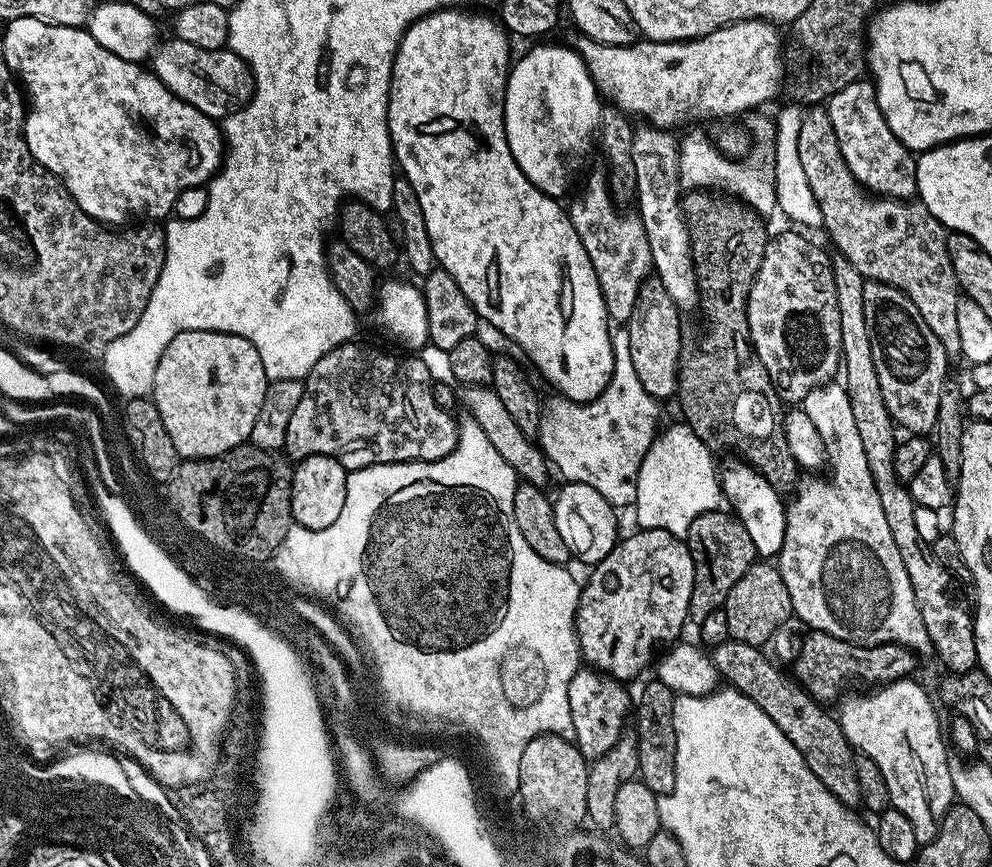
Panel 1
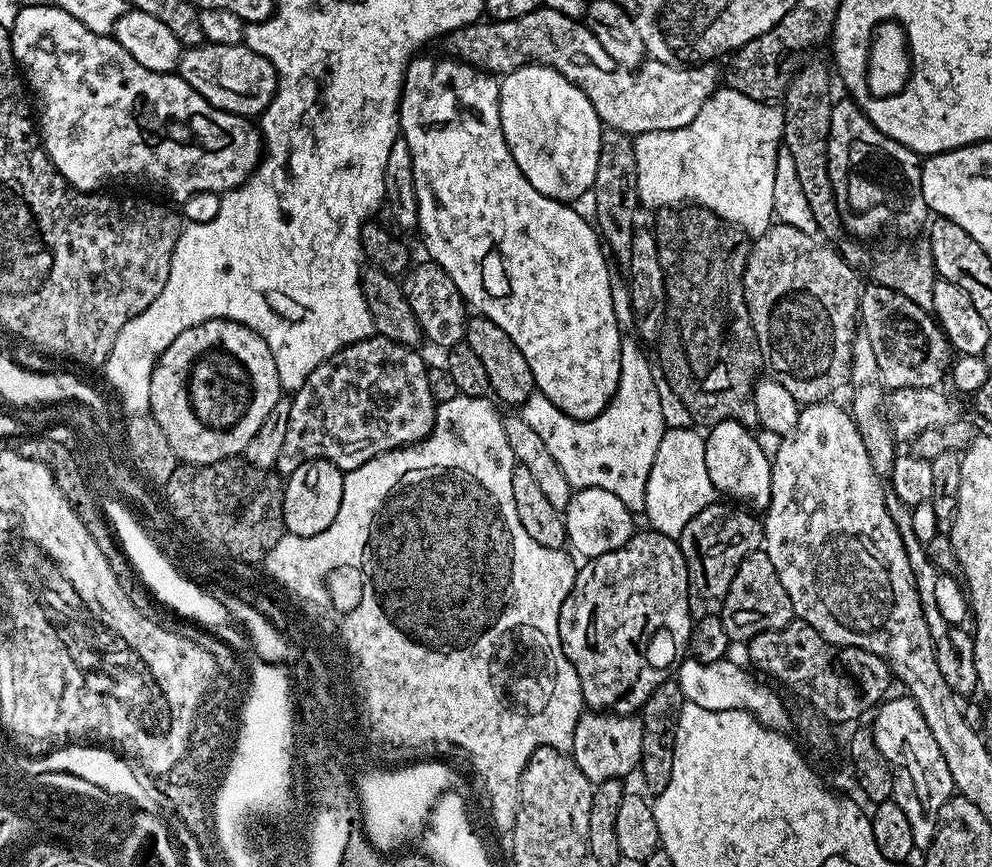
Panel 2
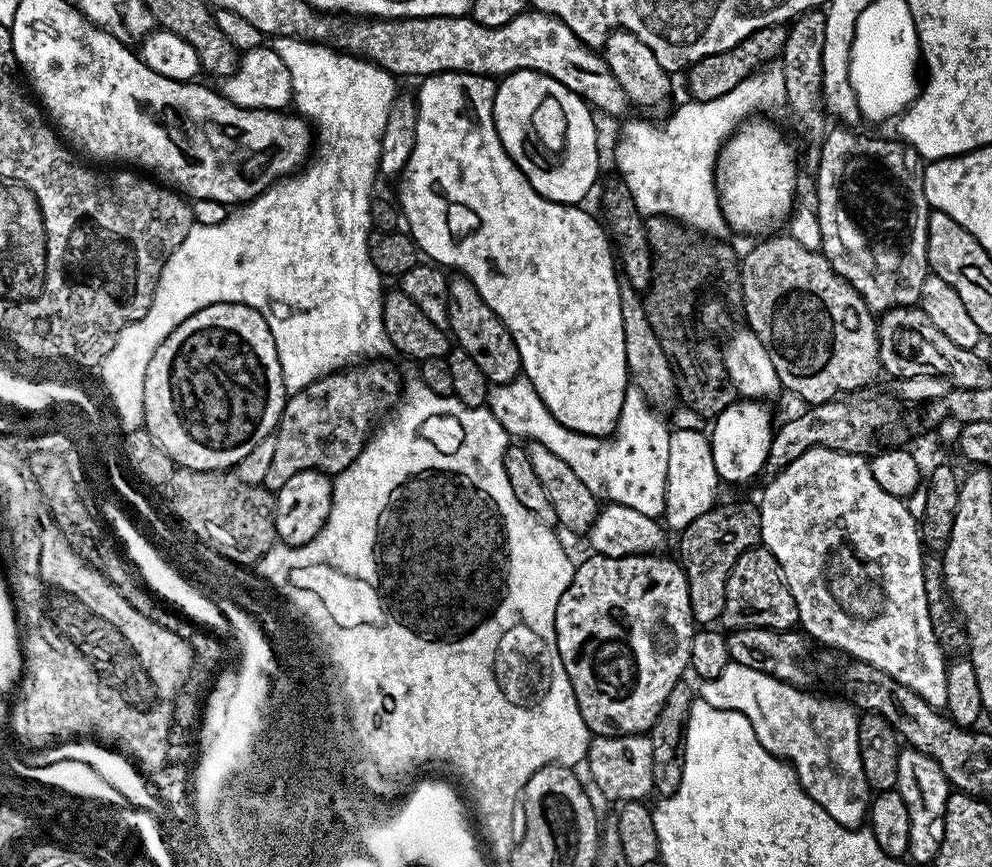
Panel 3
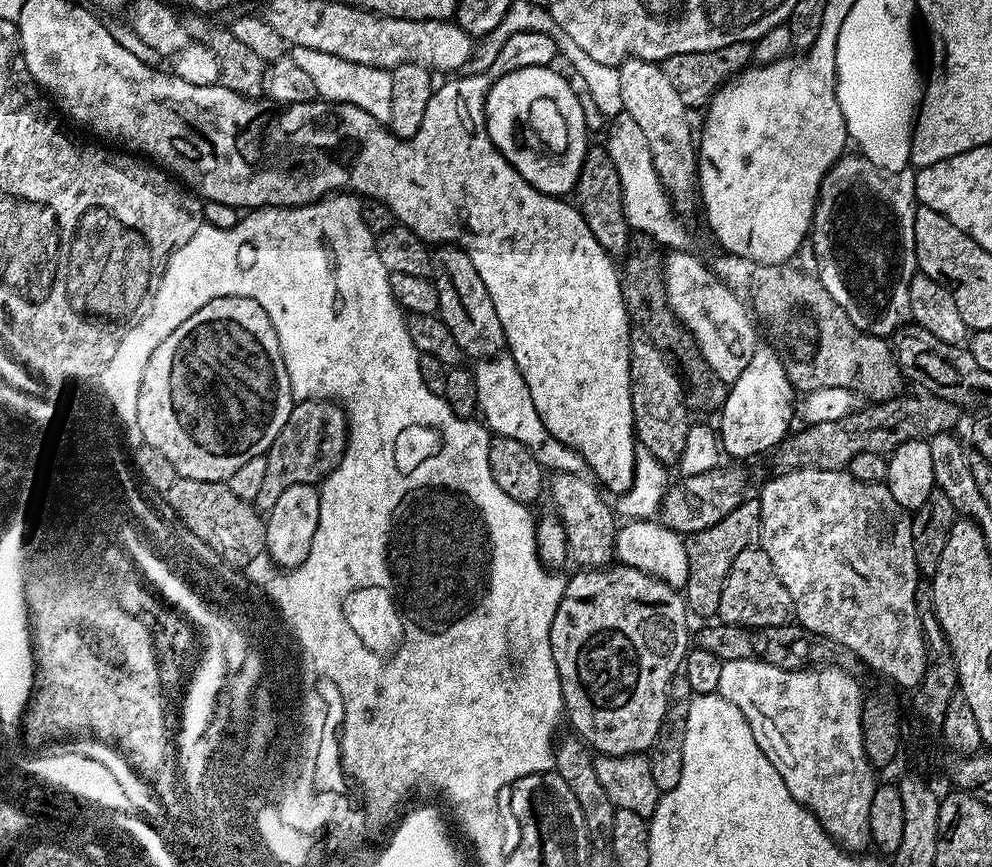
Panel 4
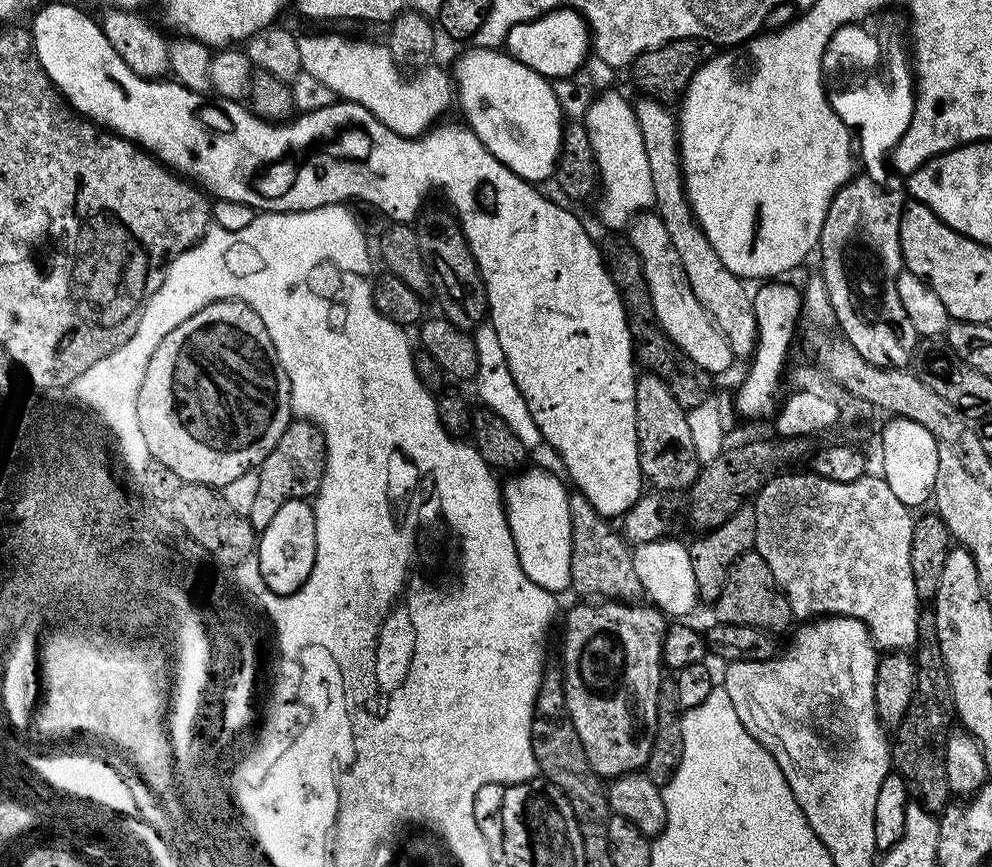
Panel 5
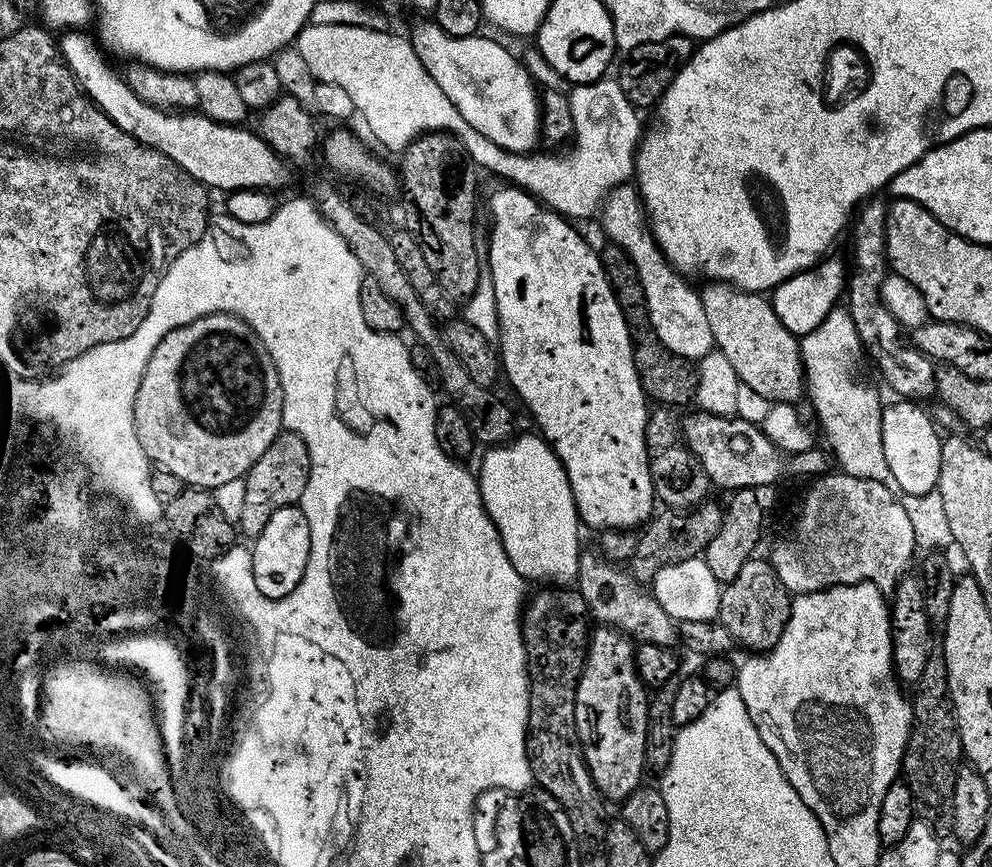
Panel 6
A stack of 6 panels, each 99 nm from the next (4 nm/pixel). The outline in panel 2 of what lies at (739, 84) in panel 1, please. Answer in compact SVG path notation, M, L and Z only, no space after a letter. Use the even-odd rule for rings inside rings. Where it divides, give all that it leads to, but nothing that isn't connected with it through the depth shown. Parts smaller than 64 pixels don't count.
M547 6L535 8L530 14L513 20L492 20L467 24L443 37L442 44L449 57L470 64L489 74L507 74L527 64L544 64L558 70L594 106L601 125L635 138L647 132L678 130L690 126L702 106L718 91L722 72L712 62L695 66L663 64L648 58L639 68L623 68L606 54L598 38L575 16L567 16Z

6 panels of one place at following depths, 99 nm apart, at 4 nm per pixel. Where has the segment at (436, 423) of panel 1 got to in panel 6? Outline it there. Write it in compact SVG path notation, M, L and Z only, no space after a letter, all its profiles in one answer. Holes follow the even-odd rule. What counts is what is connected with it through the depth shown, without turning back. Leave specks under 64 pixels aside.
M287 430L281 431L280 435L270 442L270 450L250 466L250 470L244 476L246 494L242 505L242 518L238 525L238 532L241 537L254 538L262 534L266 522L270 522L274 510L282 510L299 505L302 498L302 490L306 490L308 481L308 467L310 458L302 438L298 434Z

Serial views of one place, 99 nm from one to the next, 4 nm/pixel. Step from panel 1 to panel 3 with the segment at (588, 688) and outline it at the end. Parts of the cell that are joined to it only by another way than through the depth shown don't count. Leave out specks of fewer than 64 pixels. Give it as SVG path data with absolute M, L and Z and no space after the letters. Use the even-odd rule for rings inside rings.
M651 735L638 736L593 736L588 747L587 779L591 787L601 792L608 800L629 804L635 800L644 802L654 792L654 746Z

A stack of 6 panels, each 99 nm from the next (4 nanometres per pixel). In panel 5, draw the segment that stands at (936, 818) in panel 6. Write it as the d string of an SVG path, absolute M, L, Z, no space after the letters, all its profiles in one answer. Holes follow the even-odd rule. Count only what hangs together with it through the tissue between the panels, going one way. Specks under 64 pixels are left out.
M921 611L918 618L918 639L914 649L914 659L916 689L914 698L910 698L910 706L902 722L894 728L894 739L891 741L892 763L895 775L906 782L909 797L928 812L939 814L950 803L946 782L946 742L948 735L954 731L957 714L948 669L944 667L942 646L938 642L935 611Z

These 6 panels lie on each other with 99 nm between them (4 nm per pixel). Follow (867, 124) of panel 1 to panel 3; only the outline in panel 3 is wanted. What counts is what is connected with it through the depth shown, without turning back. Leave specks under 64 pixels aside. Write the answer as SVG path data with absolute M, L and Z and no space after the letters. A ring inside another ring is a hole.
M848 126L829 127L824 133L824 141L820 145L820 163L815 165L816 172L816 217L818 218L818 230L822 230L822 246L819 251L830 262L830 266L842 279L849 284L854 291L866 302L866 306L874 314L883 314L891 308L910 308L919 305L922 294L922 282L930 275L928 267L928 199L924 193L924 177L917 170L910 170L905 165L905 149L899 143L891 144L888 140L875 140L872 136L859 136L851 132Z

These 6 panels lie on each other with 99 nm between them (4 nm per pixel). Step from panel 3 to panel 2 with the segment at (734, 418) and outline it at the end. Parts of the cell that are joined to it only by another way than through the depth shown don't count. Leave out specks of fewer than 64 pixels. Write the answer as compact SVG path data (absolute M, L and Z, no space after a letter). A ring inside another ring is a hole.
M734 419L713 425L705 435L706 472L717 493L764 510L771 498L771 459L751 432L747 425Z

